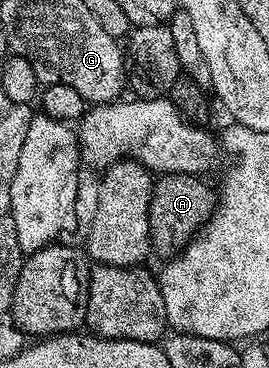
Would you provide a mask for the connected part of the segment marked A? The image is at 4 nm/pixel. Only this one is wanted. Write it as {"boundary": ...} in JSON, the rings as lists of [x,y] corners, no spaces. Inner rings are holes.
{"boundary":[[[163,174],[155,180],[155,188],[151,191],[149,214],[149,230],[151,231],[151,247],[154,255],[162,258],[174,258],[195,239],[197,233],[215,213],[217,192],[206,184],[206,179],[189,174]]]}

